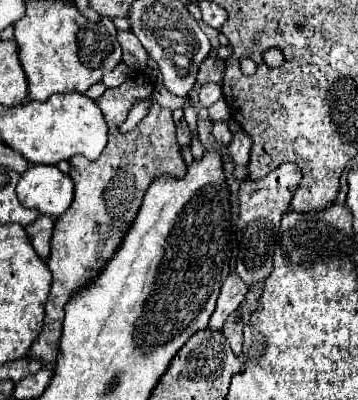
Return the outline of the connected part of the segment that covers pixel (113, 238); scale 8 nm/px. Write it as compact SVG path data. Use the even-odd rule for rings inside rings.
M140 72L128 76L128 80L118 88L106 88L106 92L96 100L108 124L108 144L104 152L94 162L86 160L84 156L70 158L70 178L76 184L76 194L70 208L60 218L56 218L52 252L46 260L52 272L52 290L46 302L44 328L30 350L30 356L42 360L44 364L54 364L56 360L62 334L64 304L68 302L74 290L94 280L104 268L104 264L110 260L110 256L114 256L124 234L134 222L138 208L142 206L142 198L148 186L152 184L154 176L186 174L186 164L182 160L180 144L176 140L176 126L168 108L162 108L158 102L152 102L150 114L142 118L134 130L120 132L120 124L126 120L132 102L138 98L152 98L152 90L154 88L150 78L146 78Z

